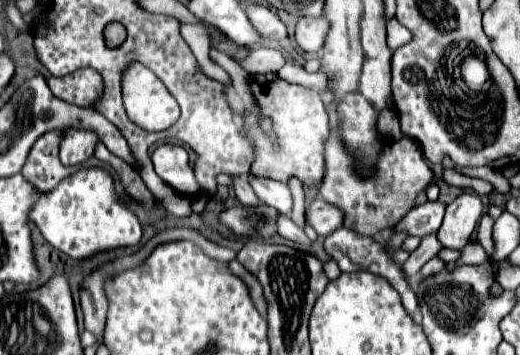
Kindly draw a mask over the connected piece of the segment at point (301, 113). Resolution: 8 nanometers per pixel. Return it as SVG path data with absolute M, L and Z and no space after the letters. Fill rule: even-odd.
M257 74L257 76L251 76L249 84L251 84L253 96L257 98L257 102L261 106L261 112L273 120L273 128L277 132L277 148L273 148L273 146L269 146L269 140L261 132L261 128L257 126L257 118L243 114L245 124L249 128L249 136L253 138L253 144L257 146L257 158L253 162L253 174L255 176L267 176L267 178L281 180L281 182L287 182L289 176L297 176L301 182L309 182L309 184L321 182L323 172L325 172L323 140L329 136L329 116L327 116L323 98L317 92L313 92L313 90L307 90L303 86L289 84L289 82L281 80L277 74L265 74L265 76L263 74Z

